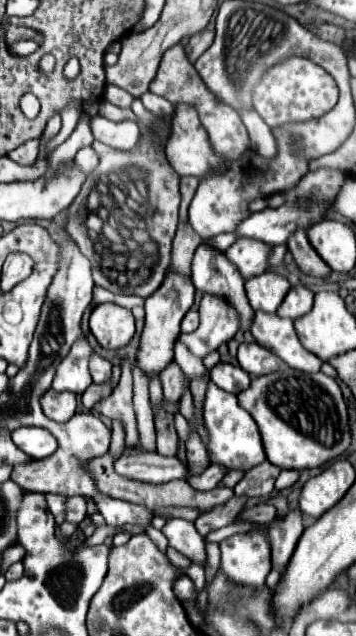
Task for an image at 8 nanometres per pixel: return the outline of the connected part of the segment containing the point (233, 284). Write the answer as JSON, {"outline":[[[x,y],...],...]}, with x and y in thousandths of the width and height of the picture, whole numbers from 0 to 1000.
{"outline":[[[565,382],[542,401],[537,439],[559,458],[638,467],[677,495],[677,517],[699,517],[711,486],[683,461],[683,436],[629,396]]]}

